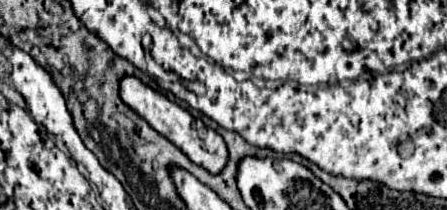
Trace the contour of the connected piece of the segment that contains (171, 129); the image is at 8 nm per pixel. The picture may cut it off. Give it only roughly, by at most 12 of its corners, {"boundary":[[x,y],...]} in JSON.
{"boundary":[[136,76],[120,98],[210,172],[224,170],[222,136]]}

